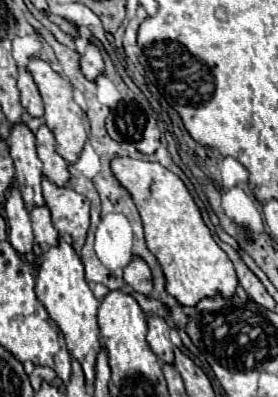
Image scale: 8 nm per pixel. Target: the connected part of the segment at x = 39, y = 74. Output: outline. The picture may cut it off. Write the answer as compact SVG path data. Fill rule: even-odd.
M30 58L26 70L32 74L38 90L40 90L40 96L42 96L42 102L44 102L44 124L50 128L50 132L54 134L56 138L56 150L58 154L68 160L70 164L76 162L82 146L86 144L88 140L88 132L82 124L82 108L74 102L72 98L72 86L66 78L62 78L58 72L54 72L50 68L48 62L40 60L40 58Z

